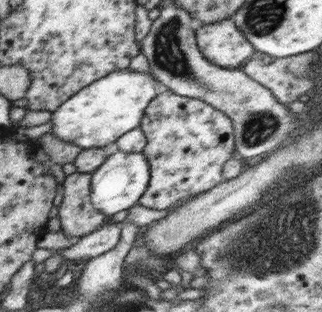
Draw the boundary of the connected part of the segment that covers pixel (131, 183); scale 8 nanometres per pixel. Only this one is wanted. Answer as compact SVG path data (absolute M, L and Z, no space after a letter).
M119 150L92 174L92 202L99 211L111 216L137 206L150 186L151 165L144 152L127 153Z

